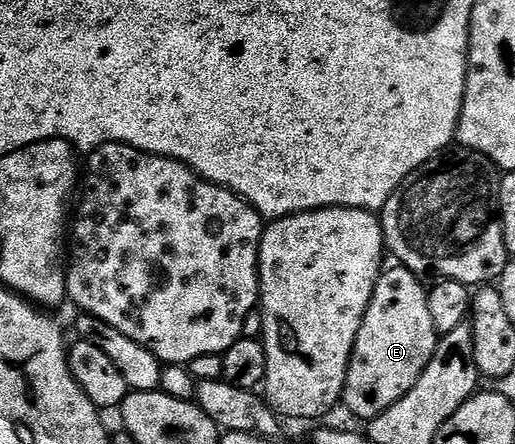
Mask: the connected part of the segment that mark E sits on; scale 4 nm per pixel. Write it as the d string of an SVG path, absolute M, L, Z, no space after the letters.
M404 266L393 267L397 268L386 267L377 279L349 359L343 404L362 422L374 420L395 406L419 382L419 374L437 349L439 337L427 310L429 294L426 285L421 285L422 277Z

